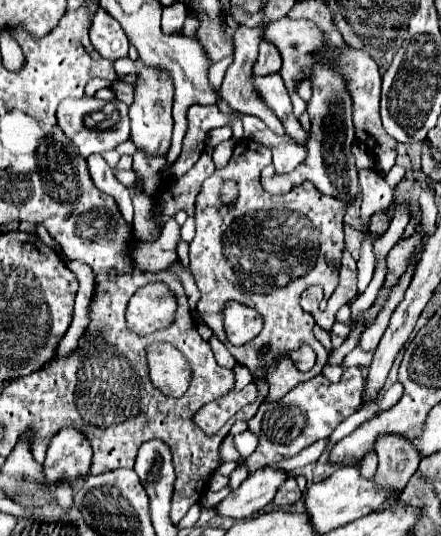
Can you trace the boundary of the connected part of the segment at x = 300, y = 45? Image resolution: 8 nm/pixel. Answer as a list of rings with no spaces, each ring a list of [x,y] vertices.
[[[282,17],[280,21],[272,21],[270,25],[264,27],[262,31],[262,41],[274,45],[282,57],[282,69],[280,69],[280,75],[288,87],[288,93],[293,106],[293,114],[299,118],[304,111],[306,111],[306,103],[298,97],[298,93],[294,91],[294,85],[296,81],[302,81],[310,75],[310,59],[314,53],[322,53],[322,55],[328,55],[330,49],[322,49],[322,33],[318,31],[318,27],[314,27],[314,23],[306,21],[306,19],[298,19],[298,21],[292,21],[292,19],[286,19]]]

